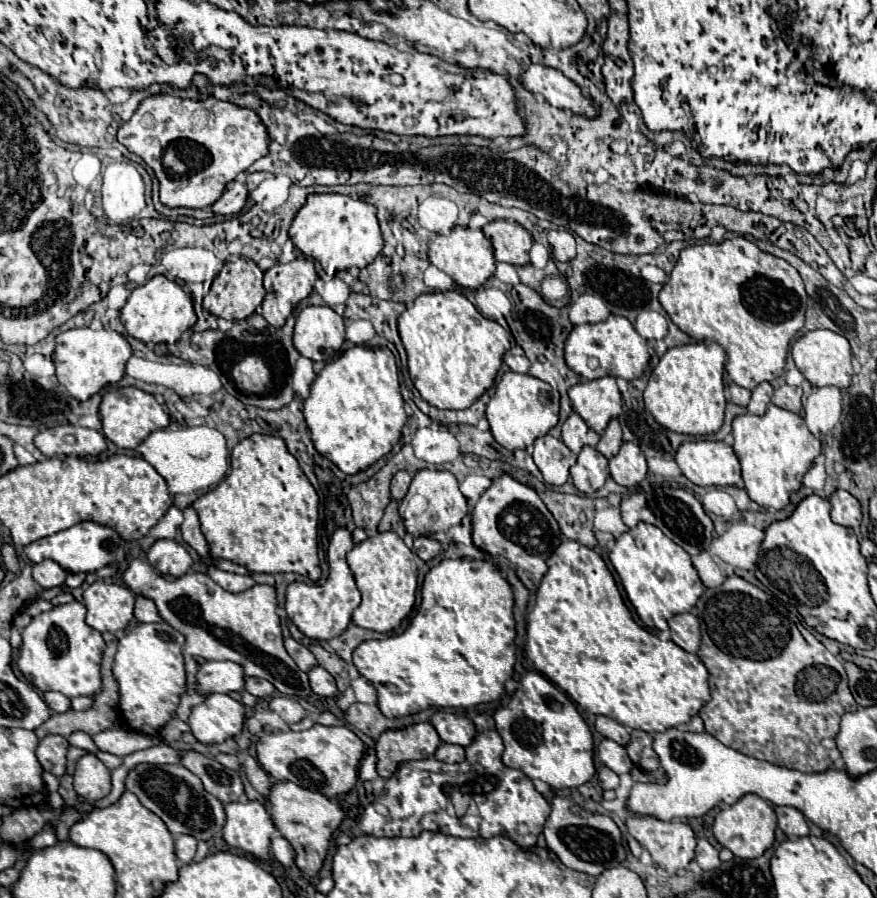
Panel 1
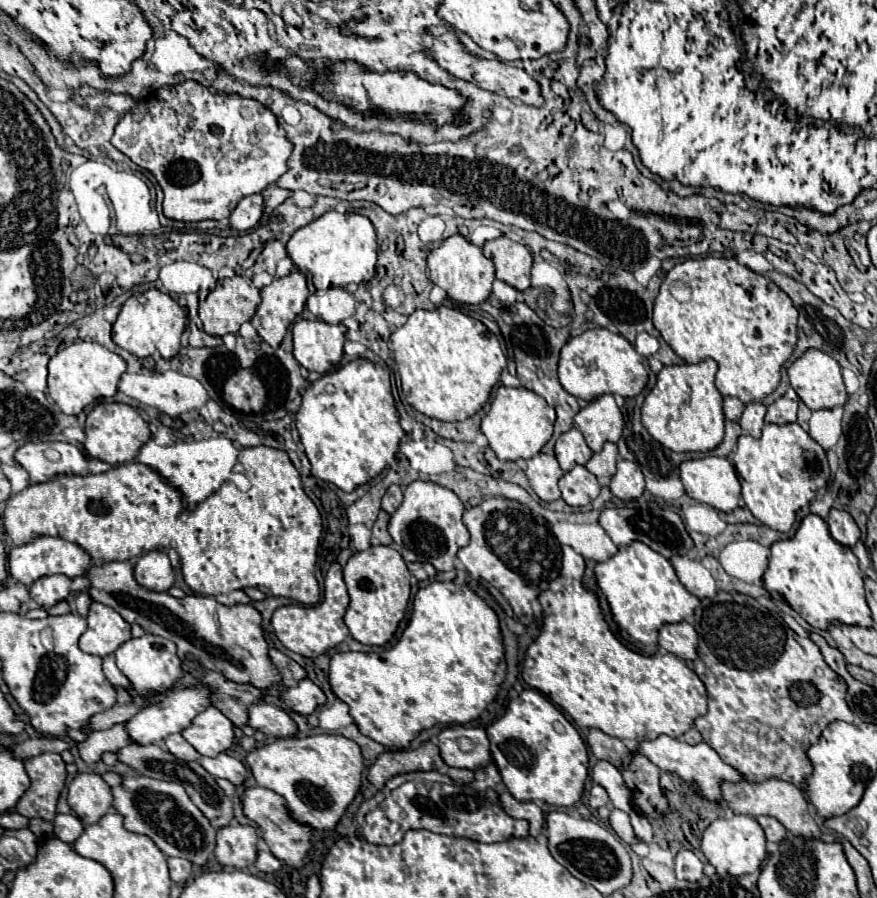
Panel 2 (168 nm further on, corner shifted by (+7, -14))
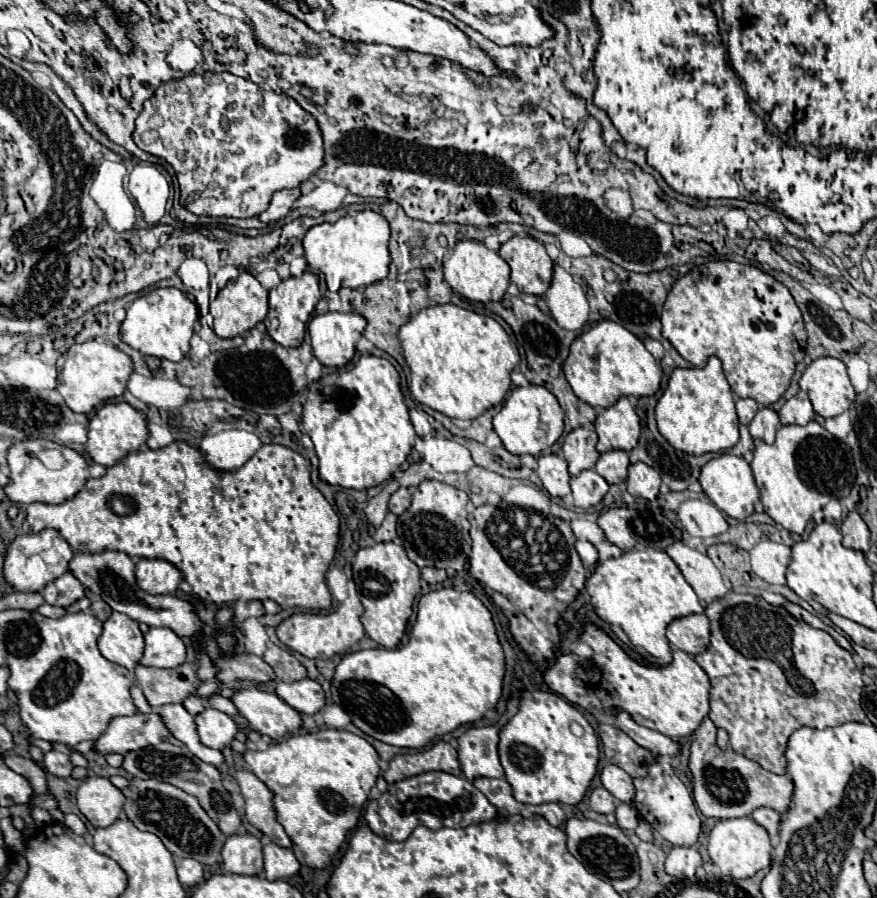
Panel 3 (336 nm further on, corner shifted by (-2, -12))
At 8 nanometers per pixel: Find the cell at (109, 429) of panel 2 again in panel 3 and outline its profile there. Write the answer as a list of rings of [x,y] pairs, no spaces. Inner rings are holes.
[[[118,402],[118,404],[104,404],[90,420],[88,424],[88,442],[84,444],[88,456],[96,462],[102,464],[106,468],[114,466],[116,462],[120,462],[126,454],[140,450],[146,444],[148,438],[148,426],[146,426],[146,418],[134,410],[130,404],[126,402]]]

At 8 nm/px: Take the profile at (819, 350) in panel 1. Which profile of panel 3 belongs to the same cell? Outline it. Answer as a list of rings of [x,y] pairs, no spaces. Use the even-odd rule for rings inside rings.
[[[838,358],[814,360],[800,378],[800,390],[808,394],[814,412],[822,418],[846,412],[856,398],[846,366]]]

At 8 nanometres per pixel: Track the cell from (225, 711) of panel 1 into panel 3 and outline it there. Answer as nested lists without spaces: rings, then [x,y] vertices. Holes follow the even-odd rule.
[[[206,708],[202,714],[196,716],[196,732],[204,746],[222,750],[232,744],[238,734],[238,724],[224,712]]]

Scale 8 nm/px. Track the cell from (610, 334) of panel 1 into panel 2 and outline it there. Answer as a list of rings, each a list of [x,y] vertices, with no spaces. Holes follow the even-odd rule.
[[[599,326],[565,342],[561,348],[557,375],[561,386],[569,394],[585,402],[591,402],[601,394],[619,394],[623,398],[631,398],[641,394],[647,384],[647,370],[635,348],[621,334],[613,334]]]

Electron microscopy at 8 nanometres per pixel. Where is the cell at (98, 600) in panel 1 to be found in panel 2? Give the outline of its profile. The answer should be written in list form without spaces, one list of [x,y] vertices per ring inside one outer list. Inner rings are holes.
[[[91,602],[87,614],[87,630],[79,638],[79,648],[87,654],[113,654],[119,644],[131,638],[131,624],[123,616],[101,602]]]

